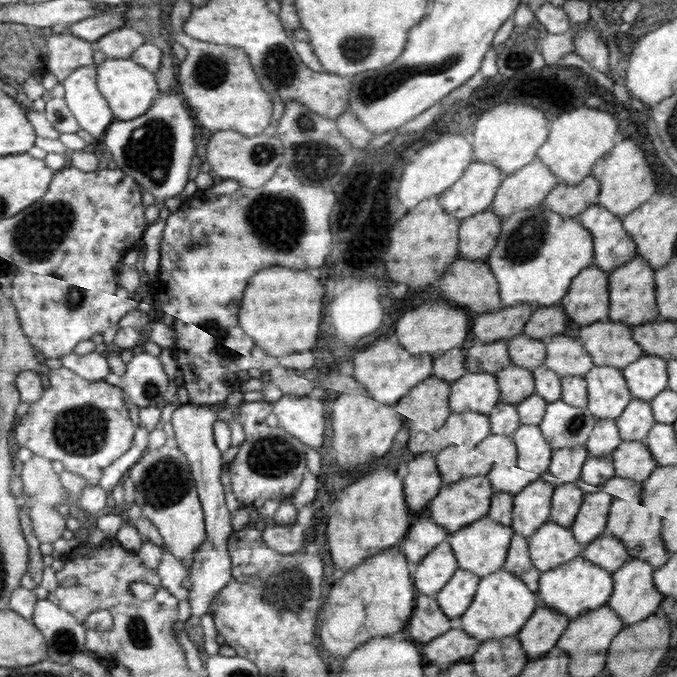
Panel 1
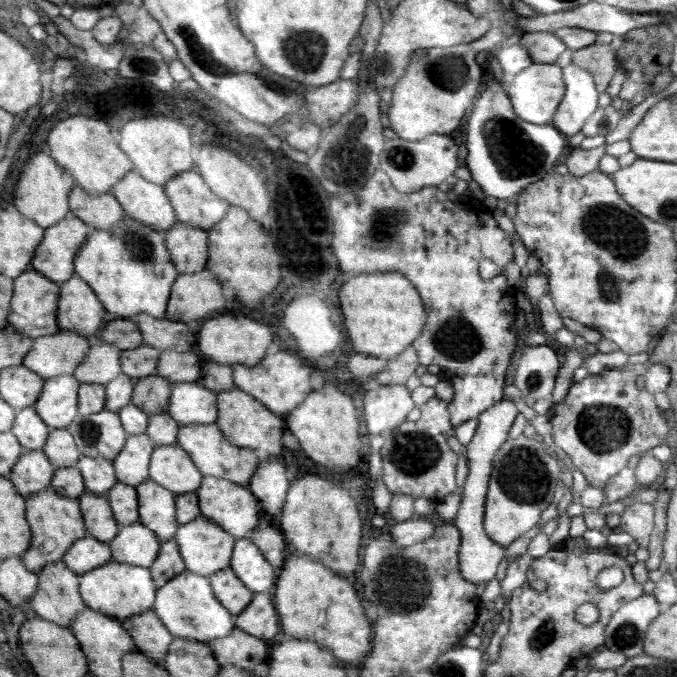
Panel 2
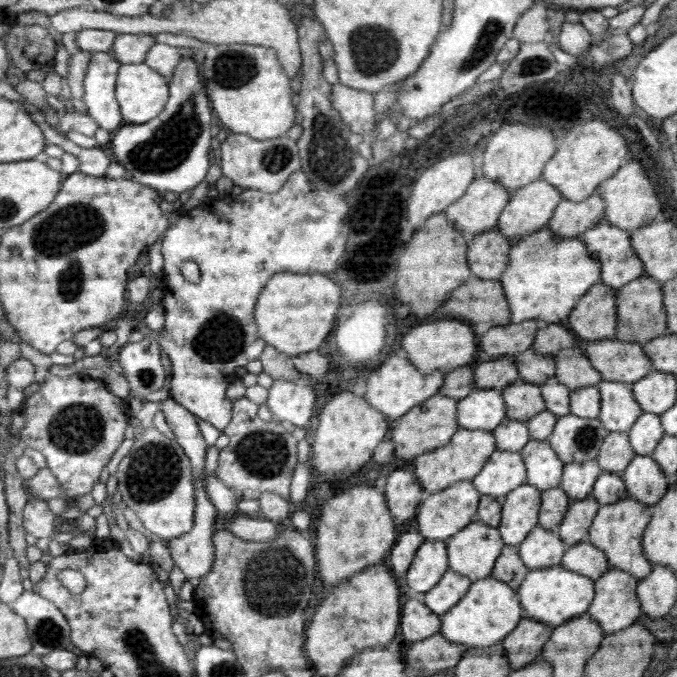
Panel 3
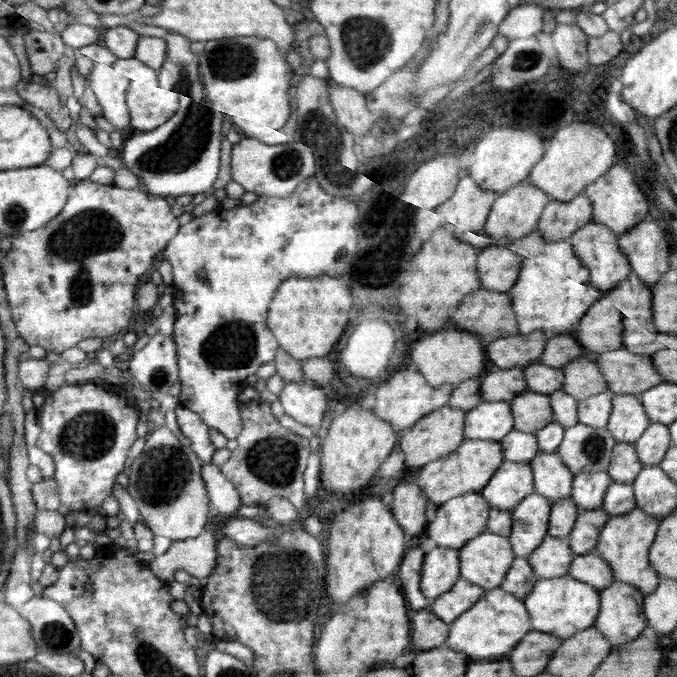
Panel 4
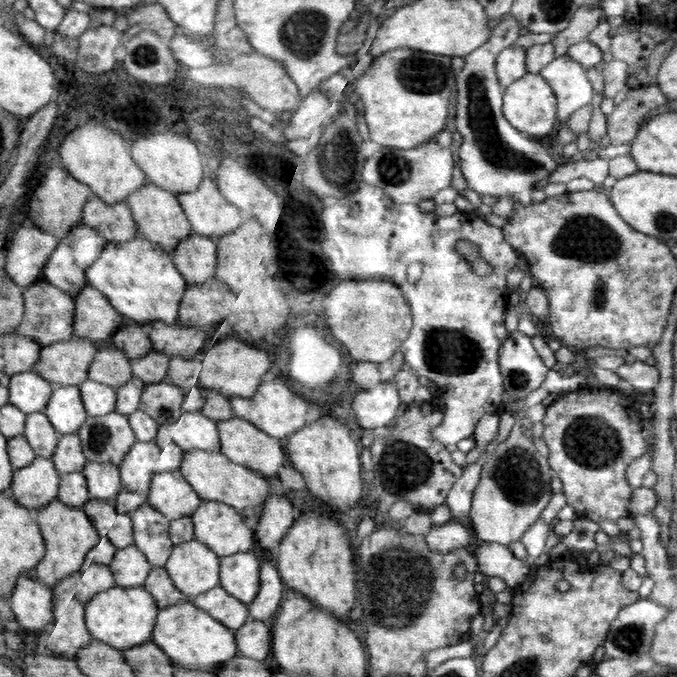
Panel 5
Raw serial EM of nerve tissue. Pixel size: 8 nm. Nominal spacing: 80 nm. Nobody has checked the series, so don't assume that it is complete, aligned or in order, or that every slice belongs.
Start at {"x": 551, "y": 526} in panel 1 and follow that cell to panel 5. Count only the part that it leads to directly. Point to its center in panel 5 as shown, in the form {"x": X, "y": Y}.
{"x": 127, "y": 568}

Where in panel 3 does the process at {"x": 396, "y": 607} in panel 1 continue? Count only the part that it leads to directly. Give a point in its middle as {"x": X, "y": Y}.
{"x": 361, "y": 613}

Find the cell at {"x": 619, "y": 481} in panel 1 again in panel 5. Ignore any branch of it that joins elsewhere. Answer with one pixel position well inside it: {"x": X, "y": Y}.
{"x": 67, "y": 536}

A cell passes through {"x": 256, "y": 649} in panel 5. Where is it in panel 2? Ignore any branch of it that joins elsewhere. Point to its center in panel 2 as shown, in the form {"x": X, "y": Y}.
{"x": 257, "y": 619}

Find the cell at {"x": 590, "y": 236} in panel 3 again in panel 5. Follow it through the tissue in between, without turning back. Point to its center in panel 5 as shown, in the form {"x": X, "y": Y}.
{"x": 65, "y": 268}

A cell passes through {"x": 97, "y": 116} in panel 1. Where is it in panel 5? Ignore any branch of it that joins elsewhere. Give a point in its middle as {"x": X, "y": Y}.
{"x": 567, "y": 81}

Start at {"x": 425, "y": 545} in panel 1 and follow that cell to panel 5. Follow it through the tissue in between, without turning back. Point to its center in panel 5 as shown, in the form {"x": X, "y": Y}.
{"x": 262, "y": 608}

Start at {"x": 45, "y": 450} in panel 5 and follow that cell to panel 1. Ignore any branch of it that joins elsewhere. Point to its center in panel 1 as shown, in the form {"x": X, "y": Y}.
{"x": 634, "y": 425}

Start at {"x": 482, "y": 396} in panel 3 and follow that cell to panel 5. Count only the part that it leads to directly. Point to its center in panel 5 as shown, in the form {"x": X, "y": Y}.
{"x": 191, "y": 431}

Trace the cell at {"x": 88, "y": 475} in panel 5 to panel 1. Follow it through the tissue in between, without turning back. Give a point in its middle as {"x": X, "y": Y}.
{"x": 566, "y": 467}

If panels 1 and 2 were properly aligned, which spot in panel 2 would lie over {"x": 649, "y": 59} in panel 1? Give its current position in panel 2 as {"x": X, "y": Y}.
{"x": 15, "y": 63}

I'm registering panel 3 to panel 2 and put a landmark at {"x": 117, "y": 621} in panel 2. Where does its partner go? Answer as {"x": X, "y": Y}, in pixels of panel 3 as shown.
{"x": 559, "y": 621}

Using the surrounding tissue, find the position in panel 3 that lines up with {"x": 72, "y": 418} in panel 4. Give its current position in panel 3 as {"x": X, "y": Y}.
{"x": 62, "y": 412}

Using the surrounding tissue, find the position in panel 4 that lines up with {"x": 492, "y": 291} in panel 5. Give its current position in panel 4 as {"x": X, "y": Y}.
{"x": 188, "y": 287}

